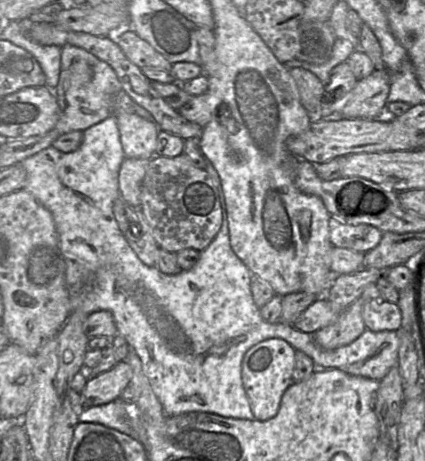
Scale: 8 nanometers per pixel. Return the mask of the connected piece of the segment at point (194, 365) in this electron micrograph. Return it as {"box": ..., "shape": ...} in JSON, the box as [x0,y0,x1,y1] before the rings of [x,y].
{"box":[20,116,400,420],"shape":[[[110,116],[98,124],[83,131],[83,140],[80,147],[69,153],[63,153],[52,145],[46,149],[24,159],[20,163],[26,172],[27,178],[24,189],[29,191],[45,208],[52,214],[56,231],[59,237],[61,253],[66,262],[66,283],[69,288],[70,307],[72,311],[82,311],[87,315],[94,312],[106,310],[111,312],[117,328],[117,335],[122,335],[126,338],[130,348],[134,349],[139,356],[142,363],[143,373],[149,379],[154,393],[162,404],[167,416],[179,415],[189,412],[209,412],[215,413],[224,417],[239,418],[253,420],[254,415],[250,406],[250,402],[242,382],[242,361],[245,353],[249,348],[269,338],[281,338],[287,341],[296,351],[301,351],[312,358],[317,368],[334,368],[345,373],[369,378],[380,381],[391,368],[398,365],[398,350],[400,345],[399,331],[378,331],[374,332],[366,329],[356,340],[352,343],[336,348],[324,349],[317,344],[313,334],[302,332],[296,329],[292,324],[288,324],[283,320],[276,323],[269,323],[265,321],[260,313],[260,308],[255,304],[251,293],[251,272],[244,265],[244,263],[235,255],[230,245],[229,228],[228,228],[228,212],[226,208],[225,199],[221,204],[222,211],[222,226],[212,240],[212,242],[200,252],[200,257],[197,263],[190,270],[181,270],[176,275],[166,275],[160,272],[157,267],[149,267],[143,264],[135,252],[132,250],[126,238],[119,229],[118,223],[113,213],[113,205],[115,200],[120,196],[119,194],[119,171],[122,162],[125,159],[125,154],[122,149],[119,129],[115,116]]]}

